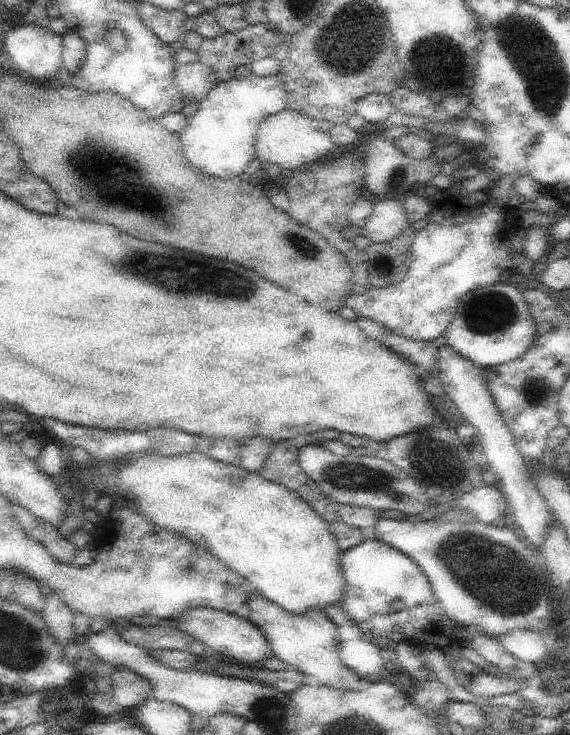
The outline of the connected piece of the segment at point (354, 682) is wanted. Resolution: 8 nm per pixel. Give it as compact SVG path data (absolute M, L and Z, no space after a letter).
M251 596L247 604L249 604L247 620L251 620L257 628L261 628L261 632L265 632L265 638L273 650L273 656L277 656L285 664L291 664L295 670L307 674L309 680L315 684L337 688L343 692L355 692L361 688L361 682L365 682L365 678L361 678L341 662L339 644L343 640L339 636L335 622L325 612L311 610L307 614L295 616L283 610L281 606L273 604L265 596Z

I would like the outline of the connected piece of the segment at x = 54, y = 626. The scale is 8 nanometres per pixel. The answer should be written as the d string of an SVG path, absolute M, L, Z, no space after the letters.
M57 592L49 594L49 598L45 598L45 606L41 610L45 622L49 624L55 640L63 646L67 646L69 642L77 640L75 636L75 628L73 628L73 612L65 606L65 602L59 598Z

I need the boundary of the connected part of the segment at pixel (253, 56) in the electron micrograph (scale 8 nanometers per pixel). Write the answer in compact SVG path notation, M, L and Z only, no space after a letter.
M267 20L263 24L245 26L241 32L231 32L231 34L223 34L223 36L217 36L211 40L203 40L197 54L199 54L199 62L209 66L219 82L227 82L235 76L235 70L239 66L249 68L253 62L271 58L275 54L275 48L279 48L279 44L283 44L285 40L287 40L287 36L273 22Z

